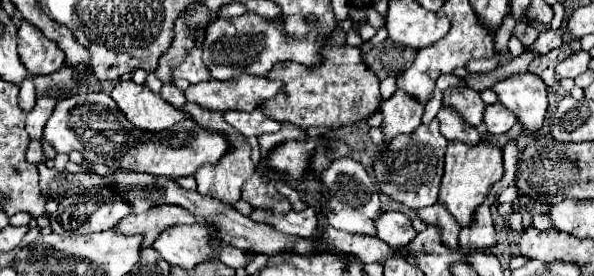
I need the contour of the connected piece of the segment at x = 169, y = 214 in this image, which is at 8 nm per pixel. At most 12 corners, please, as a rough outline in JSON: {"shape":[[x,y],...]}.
{"shape":[[154,206],[128,214],[118,224],[124,234],[144,234],[144,246],[168,226],[194,220],[180,206]]}

